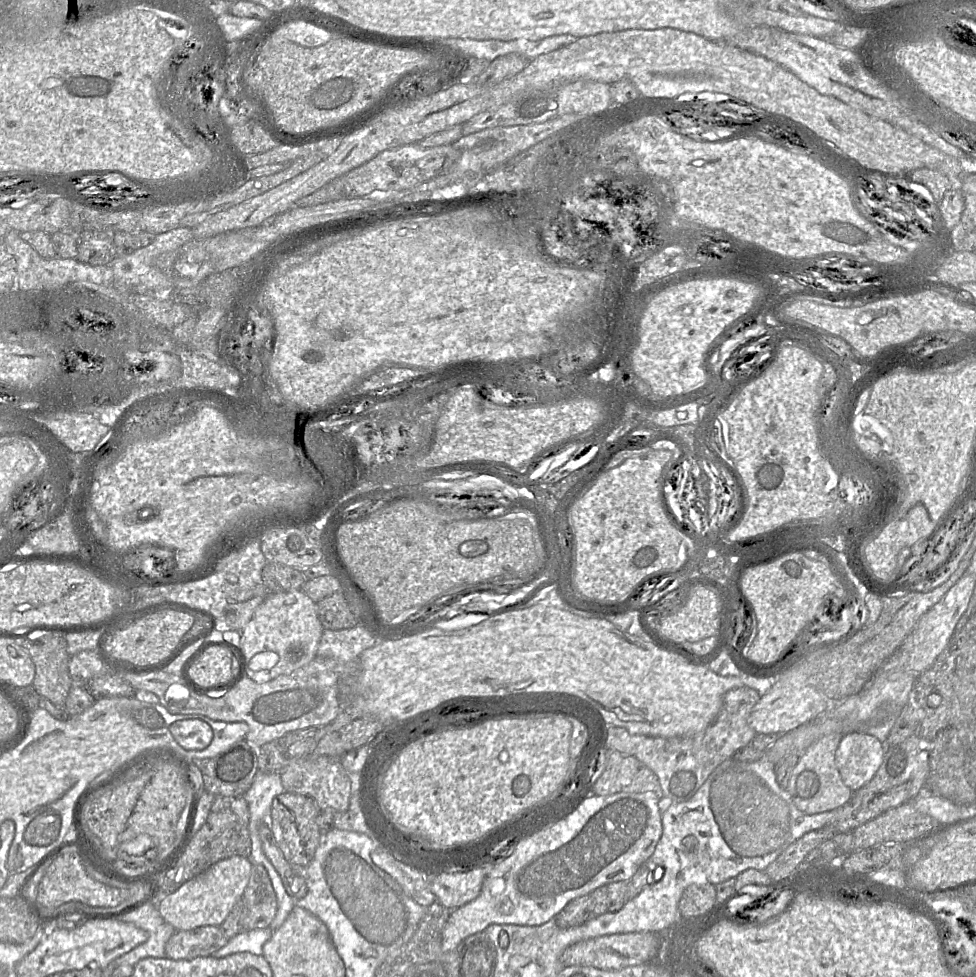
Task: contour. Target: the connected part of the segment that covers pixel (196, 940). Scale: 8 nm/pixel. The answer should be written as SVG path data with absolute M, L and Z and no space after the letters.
M201 926L191 930L176 931L165 945L165 956L173 960L211 956L228 941L218 926Z

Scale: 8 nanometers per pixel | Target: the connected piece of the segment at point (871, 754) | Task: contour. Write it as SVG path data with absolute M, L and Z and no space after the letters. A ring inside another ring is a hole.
M864 732L842 736L835 754L841 778L853 792L868 783L882 764L886 744Z

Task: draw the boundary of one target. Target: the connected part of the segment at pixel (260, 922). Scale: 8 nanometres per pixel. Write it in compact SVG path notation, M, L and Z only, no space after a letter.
M252 865L242 900L246 908L243 930L268 928L276 915L278 903L264 866Z

